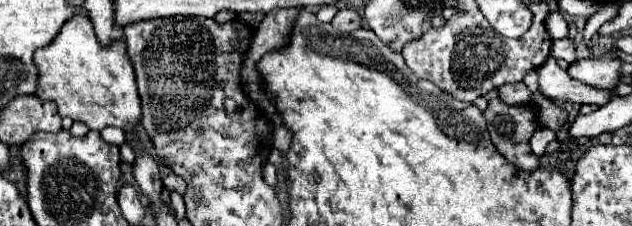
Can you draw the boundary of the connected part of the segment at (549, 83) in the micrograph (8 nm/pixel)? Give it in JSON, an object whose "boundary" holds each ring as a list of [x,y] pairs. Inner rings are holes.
{"boundary":[[[550,55],[542,69],[538,69],[538,91],[550,101],[564,101],[564,103],[596,103],[604,105],[612,91],[594,89],[590,85],[578,83],[568,77],[564,69],[558,67],[556,59]]]}

